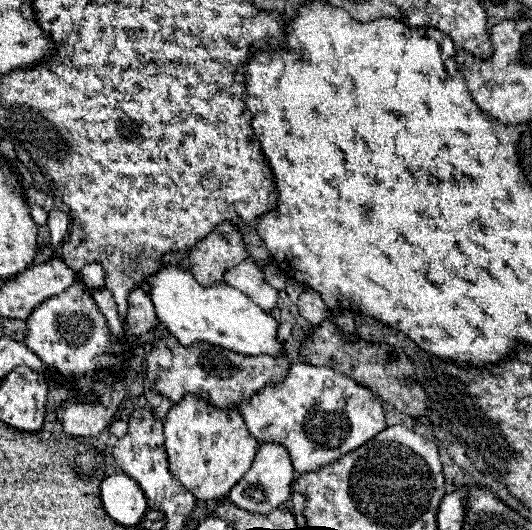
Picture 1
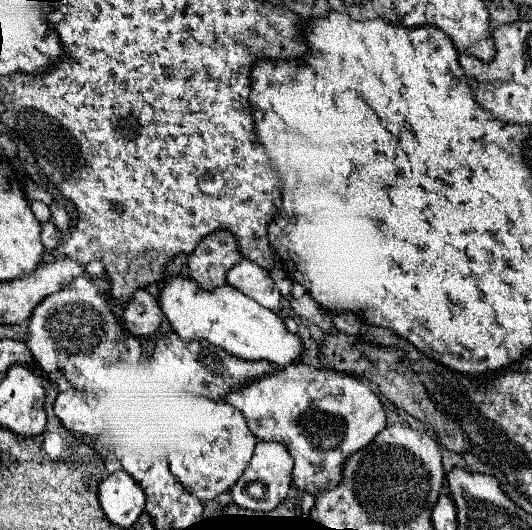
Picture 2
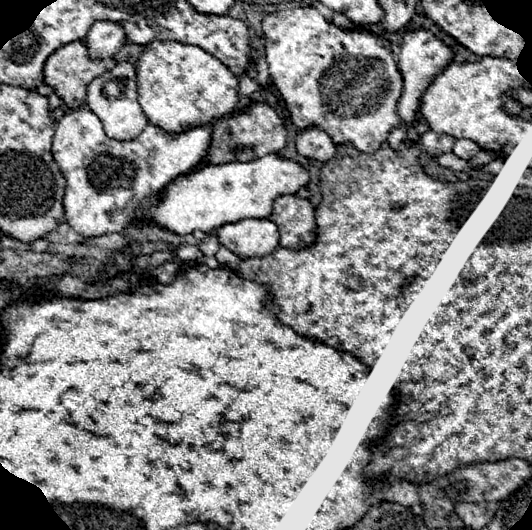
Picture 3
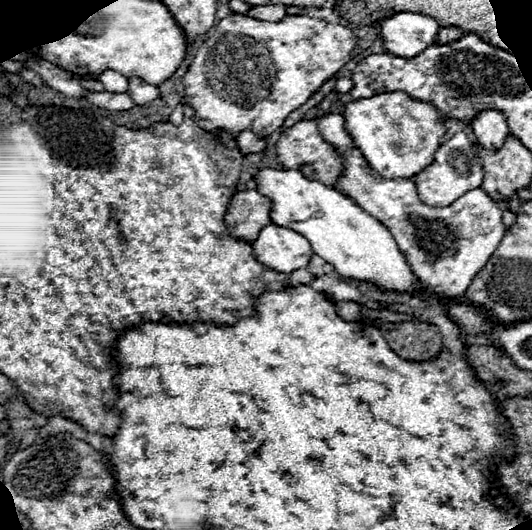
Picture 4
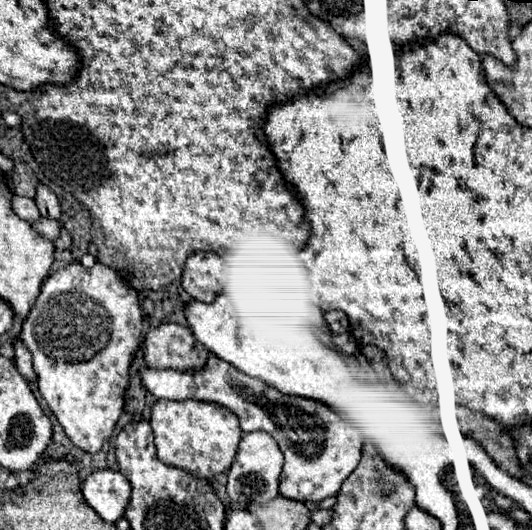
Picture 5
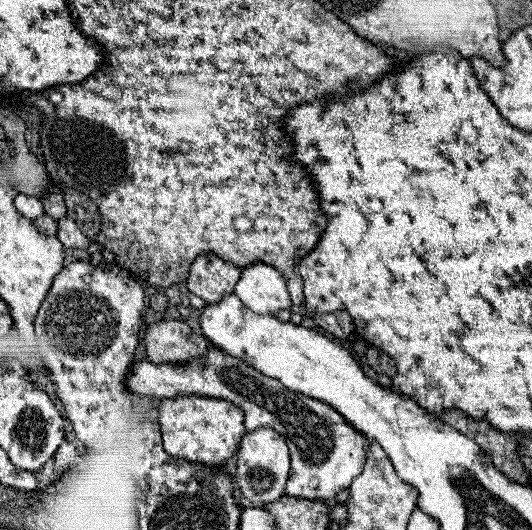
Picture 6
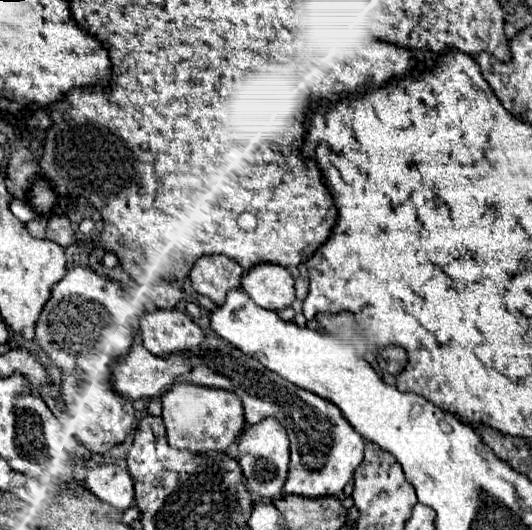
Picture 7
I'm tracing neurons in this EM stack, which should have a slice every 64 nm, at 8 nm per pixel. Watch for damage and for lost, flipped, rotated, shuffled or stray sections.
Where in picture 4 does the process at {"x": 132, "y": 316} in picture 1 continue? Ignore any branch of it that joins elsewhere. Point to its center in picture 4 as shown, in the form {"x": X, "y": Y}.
{"x": 247, "y": 142}

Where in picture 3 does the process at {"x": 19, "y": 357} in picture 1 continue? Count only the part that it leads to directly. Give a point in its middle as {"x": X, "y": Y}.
{"x": 397, "y": 2}

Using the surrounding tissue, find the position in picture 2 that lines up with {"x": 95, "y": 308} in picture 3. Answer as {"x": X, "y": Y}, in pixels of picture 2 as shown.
{"x": 420, "y": 343}

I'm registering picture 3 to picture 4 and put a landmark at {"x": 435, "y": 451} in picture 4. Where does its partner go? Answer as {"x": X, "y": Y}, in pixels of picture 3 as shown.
{"x": 33, "y": 370}

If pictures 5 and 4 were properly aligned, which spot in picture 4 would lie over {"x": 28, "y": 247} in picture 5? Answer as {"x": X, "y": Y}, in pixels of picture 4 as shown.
{"x": 148, "y": 64}

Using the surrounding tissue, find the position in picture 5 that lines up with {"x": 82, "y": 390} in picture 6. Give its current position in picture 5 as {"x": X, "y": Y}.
{"x": 73, "y": 392}

